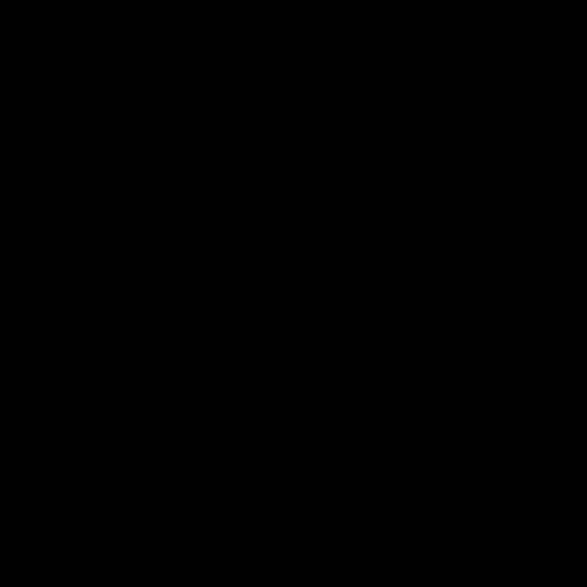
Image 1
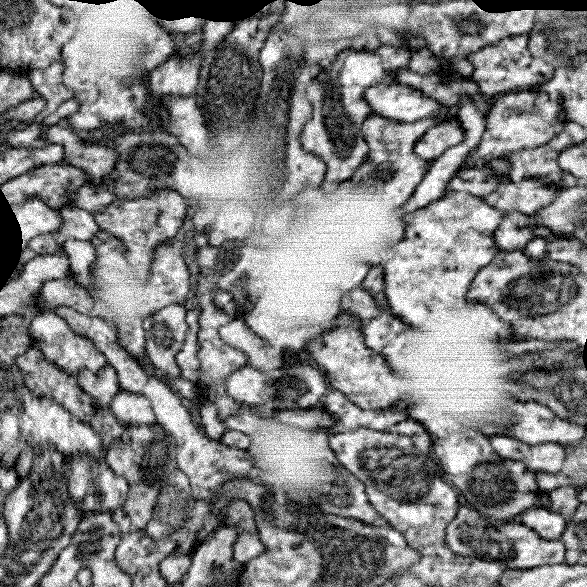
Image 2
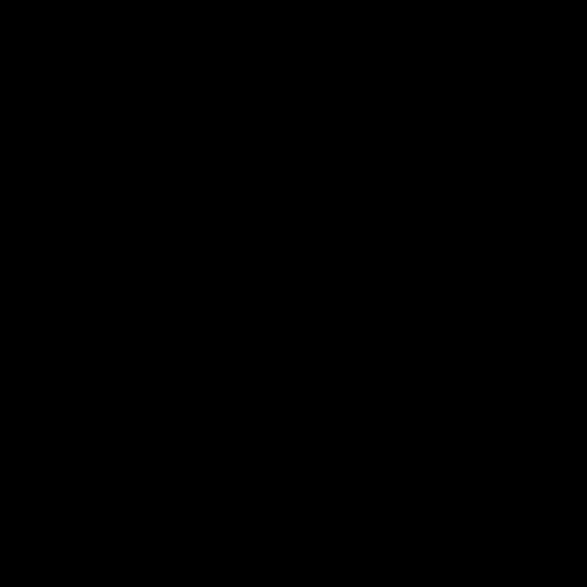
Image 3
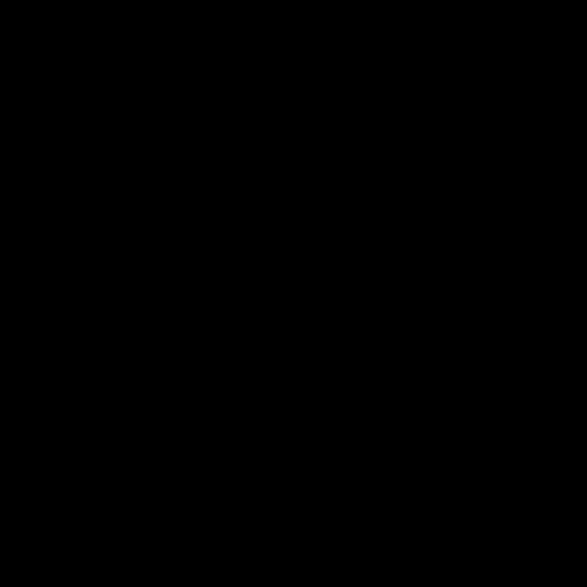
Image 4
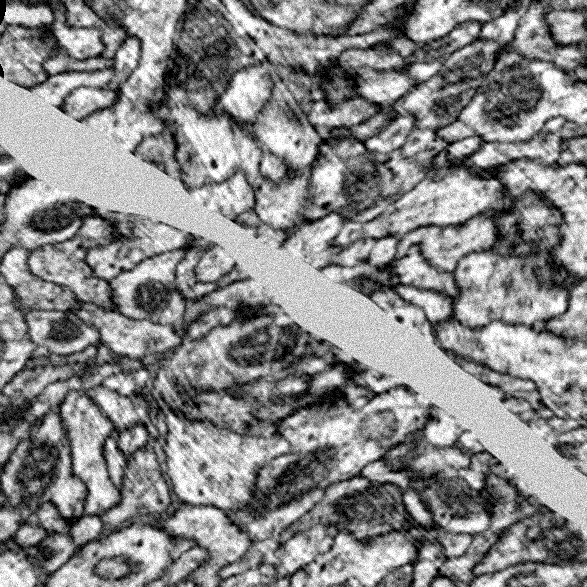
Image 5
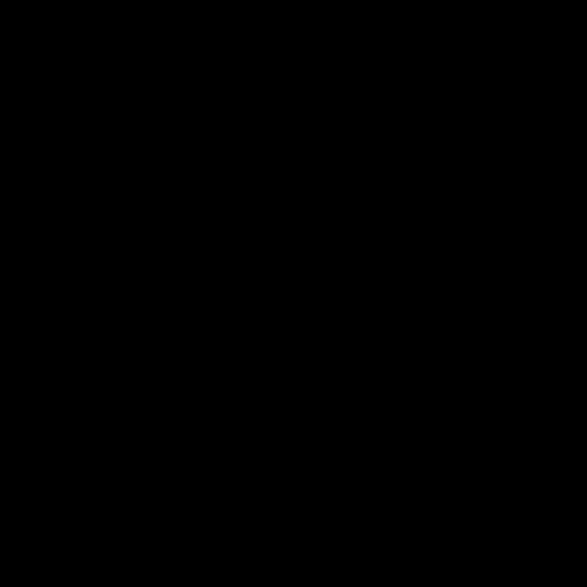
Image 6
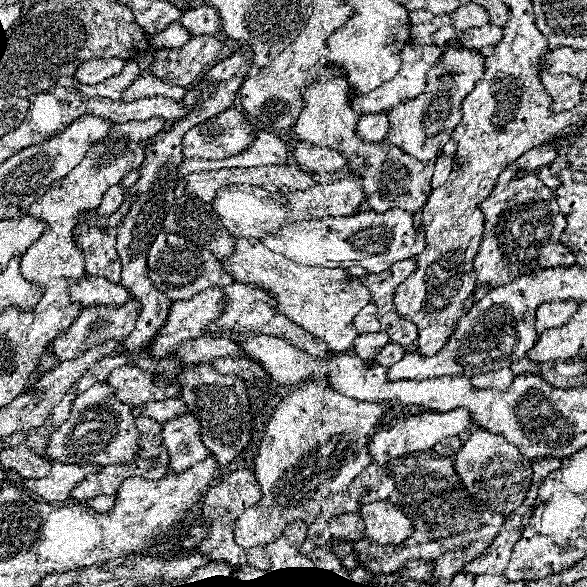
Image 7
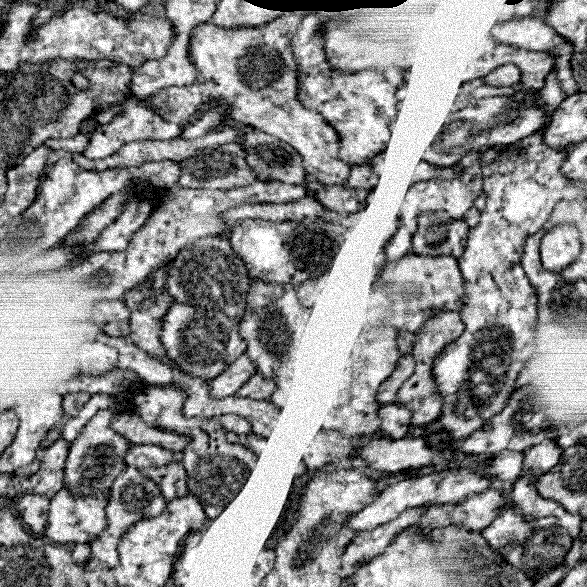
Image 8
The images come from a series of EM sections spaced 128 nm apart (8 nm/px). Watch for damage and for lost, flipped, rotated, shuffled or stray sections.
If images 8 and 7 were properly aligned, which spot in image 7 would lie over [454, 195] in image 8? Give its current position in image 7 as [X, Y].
[424, 136]

